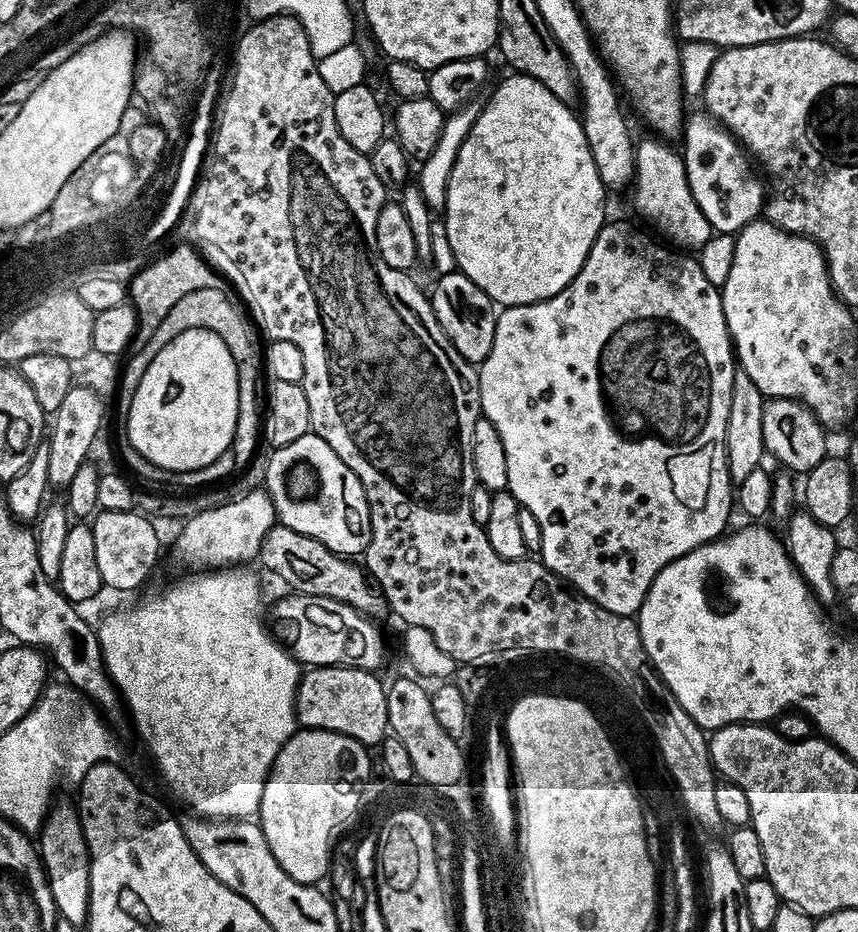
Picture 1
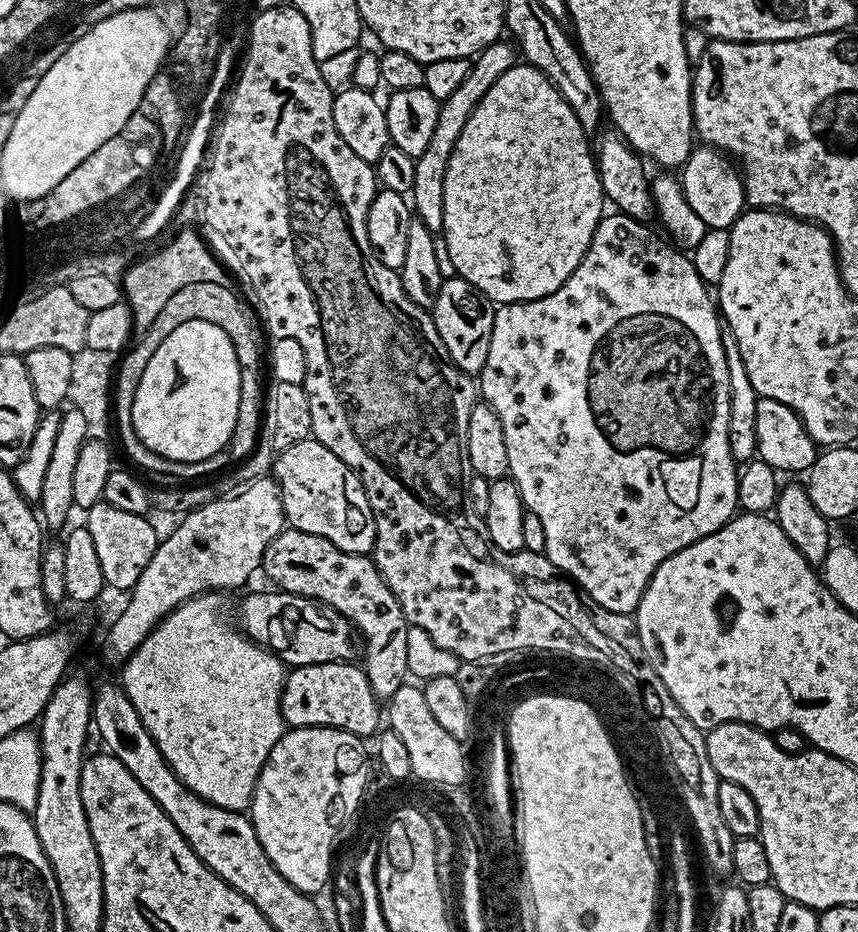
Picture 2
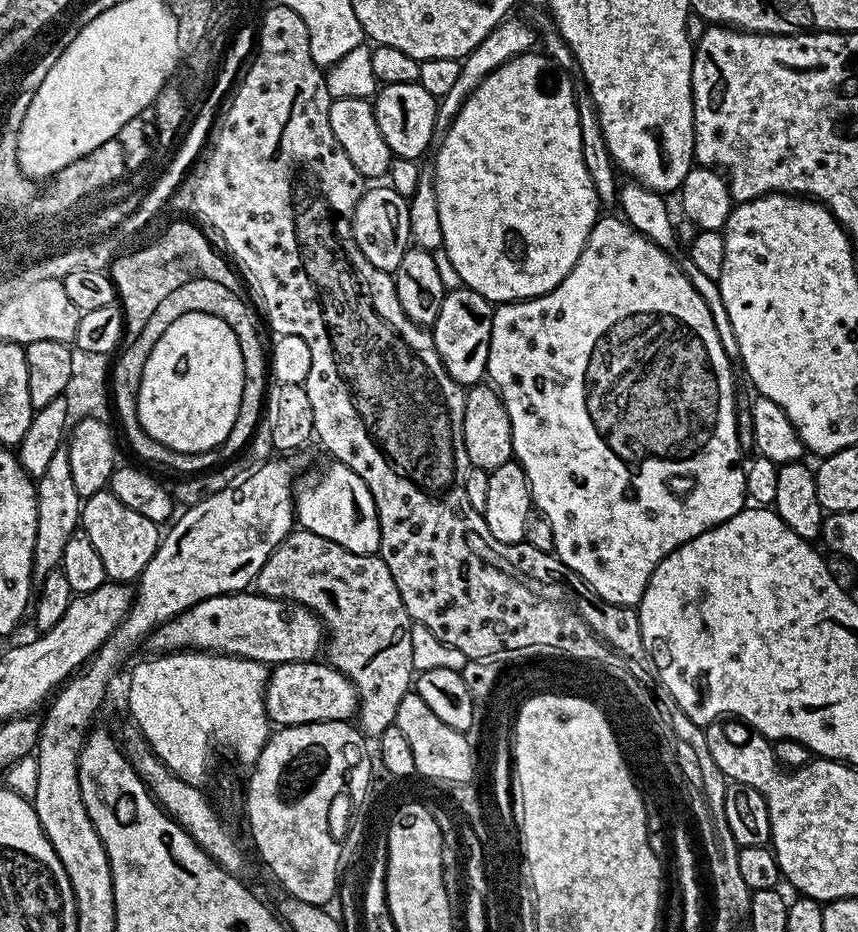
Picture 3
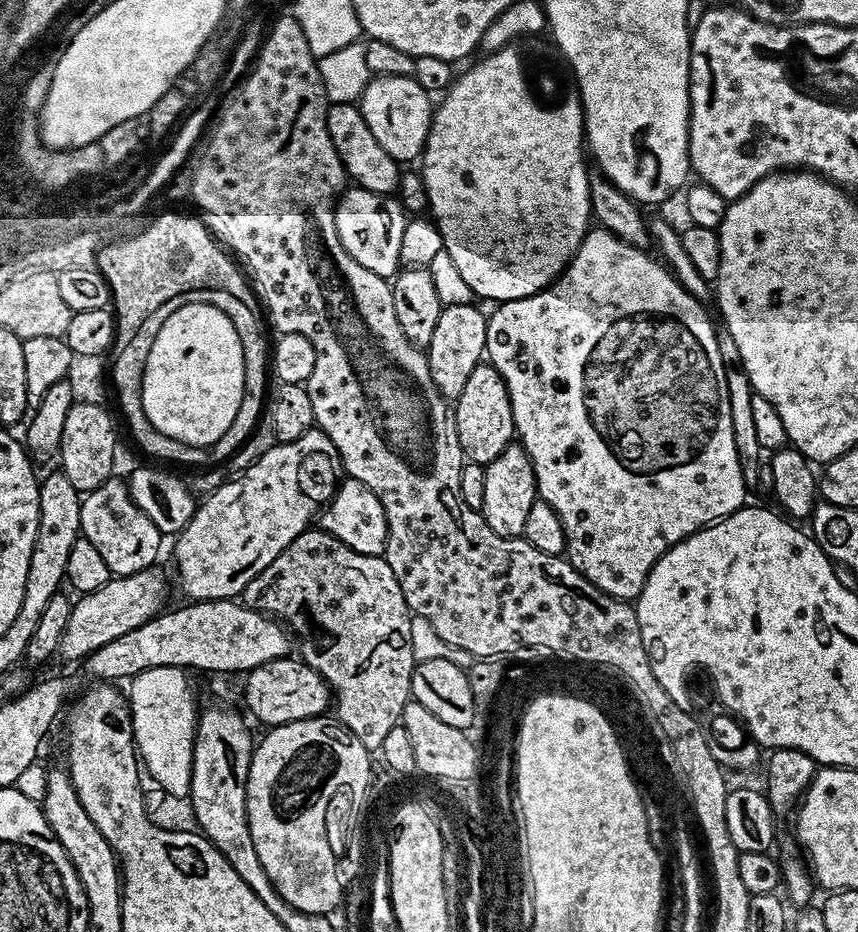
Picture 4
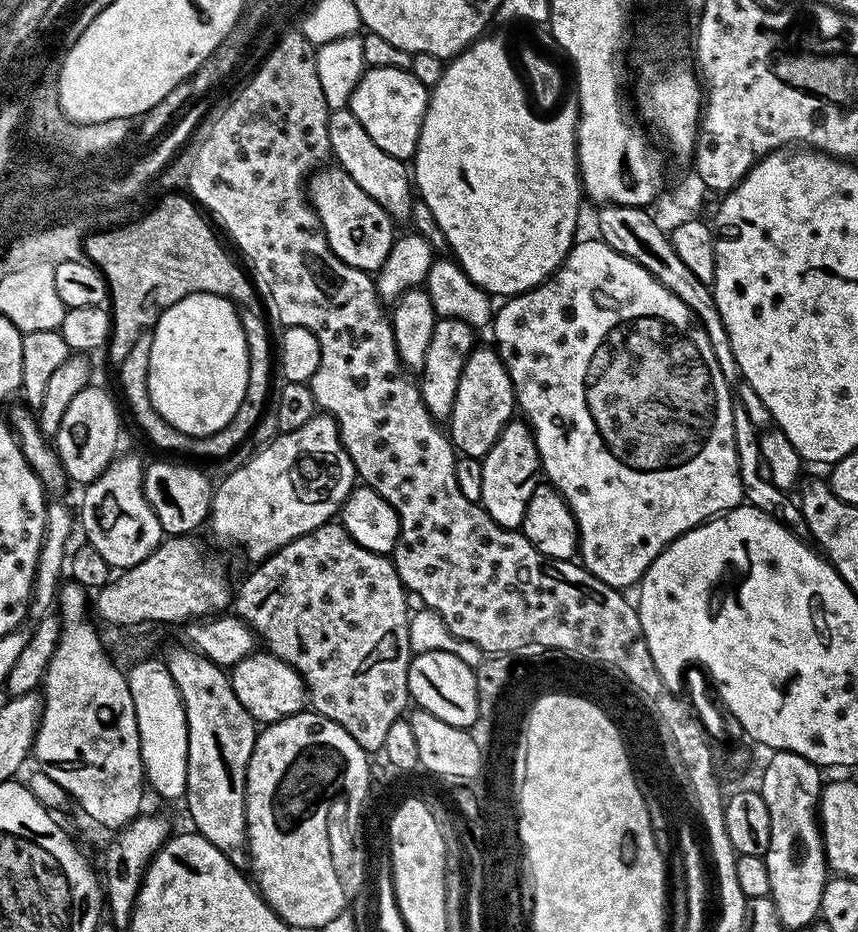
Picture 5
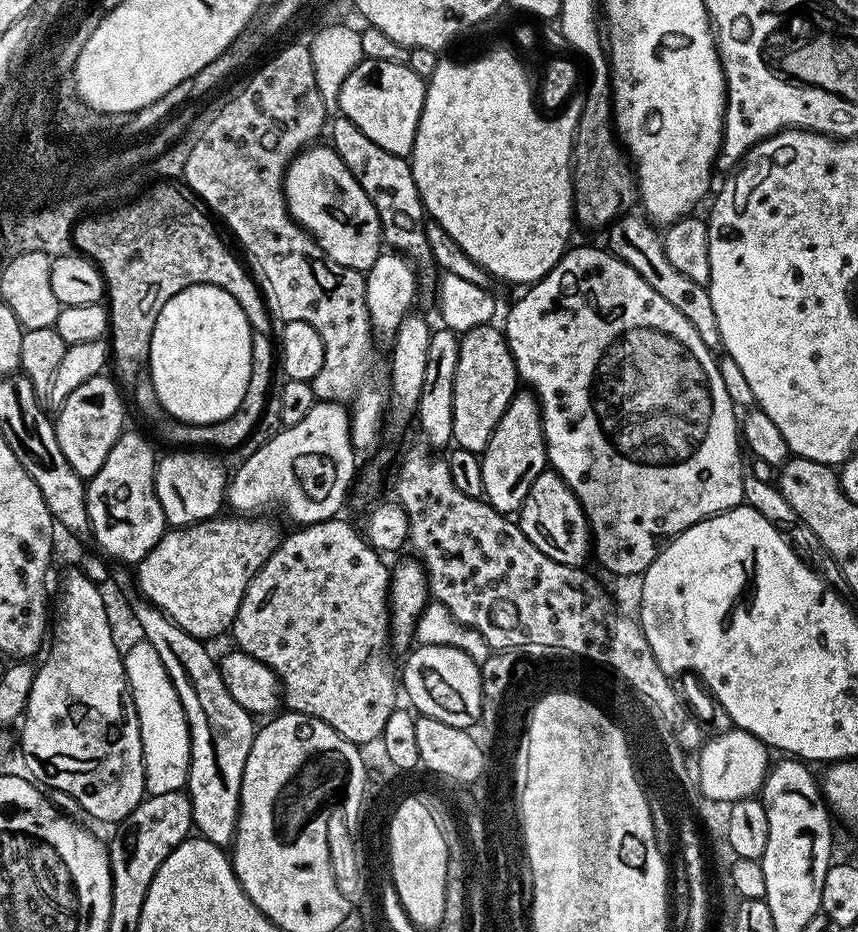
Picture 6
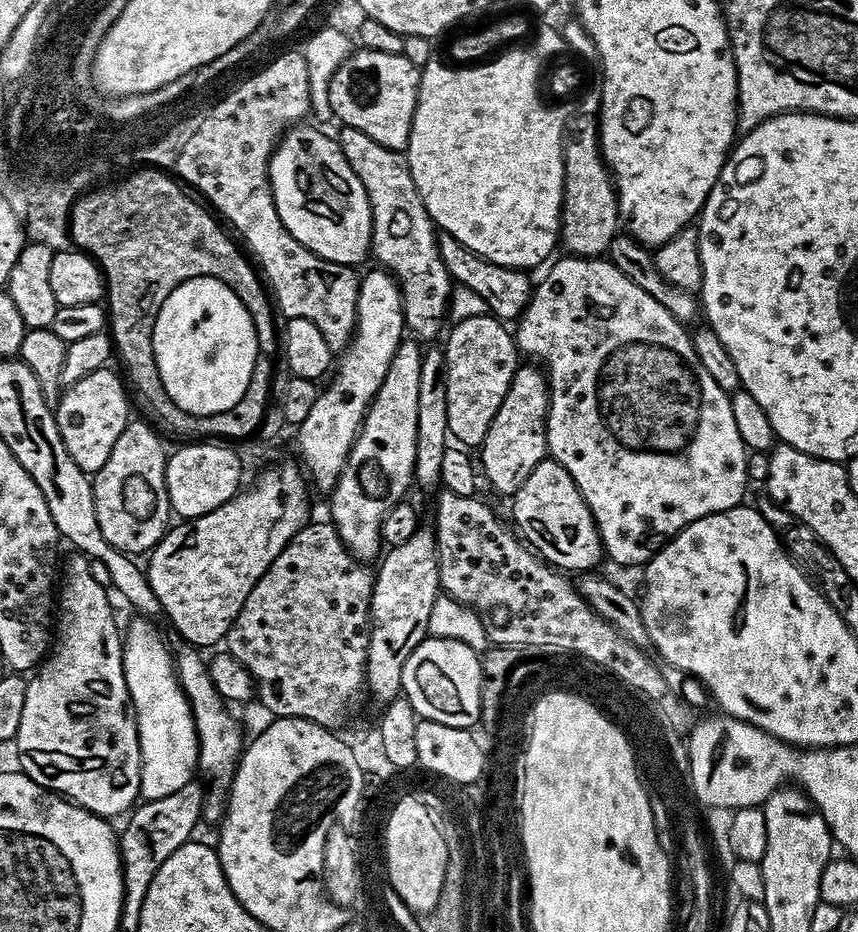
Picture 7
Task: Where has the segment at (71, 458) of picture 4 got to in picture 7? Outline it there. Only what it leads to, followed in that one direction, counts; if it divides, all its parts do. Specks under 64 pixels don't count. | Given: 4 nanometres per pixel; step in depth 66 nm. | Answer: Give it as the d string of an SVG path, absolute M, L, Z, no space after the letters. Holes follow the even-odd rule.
M108 366L98 368L67 385L54 409L58 430L62 434L62 442L66 442L66 450L70 450L70 458L74 458L80 469L89 474L95 474L106 466L106 458L110 458L110 450L114 450L114 442L118 442L118 434L122 434L130 422L130 396L125 381L119 375L116 377L110 369Z

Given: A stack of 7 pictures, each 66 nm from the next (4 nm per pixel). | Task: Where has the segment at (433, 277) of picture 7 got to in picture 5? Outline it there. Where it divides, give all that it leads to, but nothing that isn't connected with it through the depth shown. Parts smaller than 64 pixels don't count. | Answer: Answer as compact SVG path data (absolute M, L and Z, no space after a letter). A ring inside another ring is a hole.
M349 107L329 111L326 134L330 134L331 159L340 169L346 174L350 174L350 178L354 178L354 182L358 182L358 186L362 186L362 190L366 190L366 194L370 194L370 198L374 198L374 202L378 202L380 208L392 216L393 221L407 221L414 201L414 180L410 175L409 165L403 160L386 154L386 150L382 150L382 146L378 146L378 142L374 142L374 138L370 138L370 134L366 134L362 122L358 122L358 118L354 118L352 109Z

